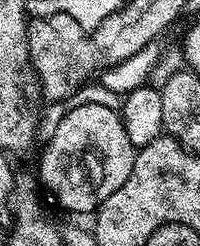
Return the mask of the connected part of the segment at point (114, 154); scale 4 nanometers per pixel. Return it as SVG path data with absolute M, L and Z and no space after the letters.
M89 104L71 108L49 137L49 145L41 156L41 180L69 212L96 213L101 203L111 198L111 194L115 194L123 182L127 182L138 153L138 149L129 141L122 113L106 105Z

